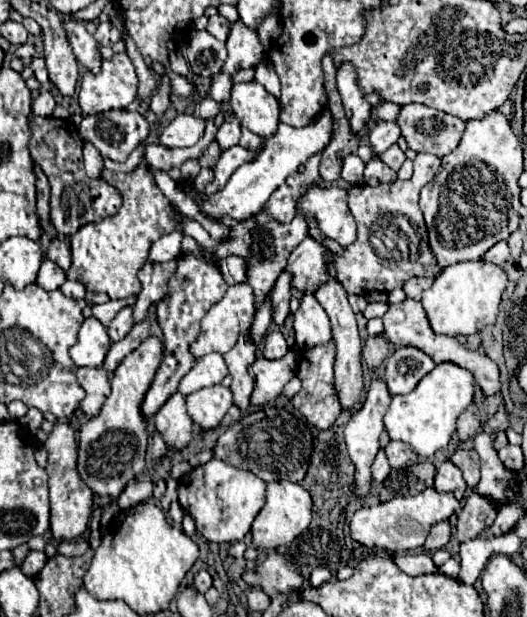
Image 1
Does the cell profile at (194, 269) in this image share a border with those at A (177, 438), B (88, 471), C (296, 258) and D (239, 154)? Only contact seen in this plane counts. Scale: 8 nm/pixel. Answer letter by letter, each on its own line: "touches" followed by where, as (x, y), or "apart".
A: touches (166, 401)
B: touches (151, 382)
C: apart
D: apart

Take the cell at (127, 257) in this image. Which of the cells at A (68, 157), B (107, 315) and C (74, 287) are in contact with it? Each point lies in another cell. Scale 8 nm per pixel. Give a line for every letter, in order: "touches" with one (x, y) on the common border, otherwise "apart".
A: touches (107, 216)
B: touches (121, 298)
C: touches (78, 282)

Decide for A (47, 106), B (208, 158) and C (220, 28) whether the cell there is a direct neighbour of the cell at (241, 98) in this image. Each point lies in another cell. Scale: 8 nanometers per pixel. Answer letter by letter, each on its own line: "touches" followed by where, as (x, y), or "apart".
A: apart
B: apart
C: apart

